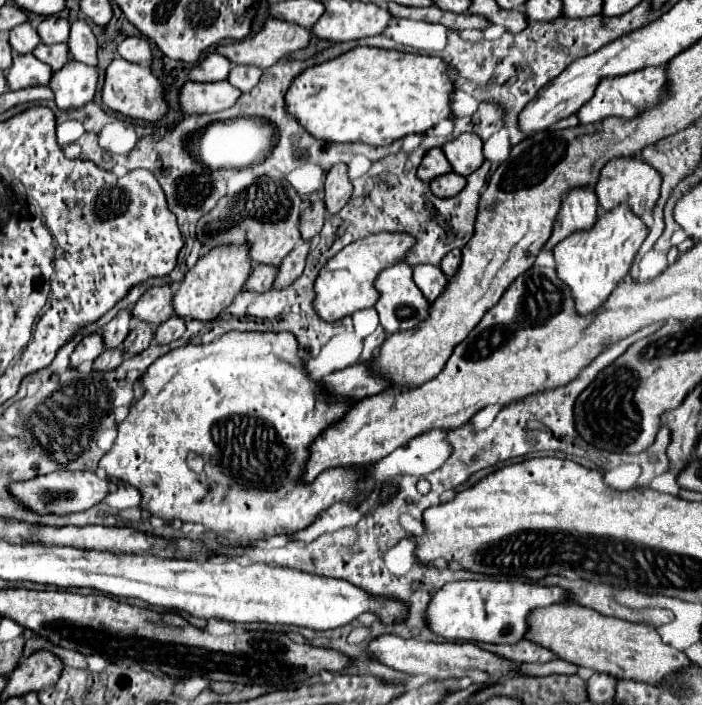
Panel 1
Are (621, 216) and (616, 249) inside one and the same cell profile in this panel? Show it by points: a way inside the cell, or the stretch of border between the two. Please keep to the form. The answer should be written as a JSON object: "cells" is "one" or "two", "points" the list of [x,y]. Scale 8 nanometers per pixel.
{"cells":"one","points":[[617,233]]}

